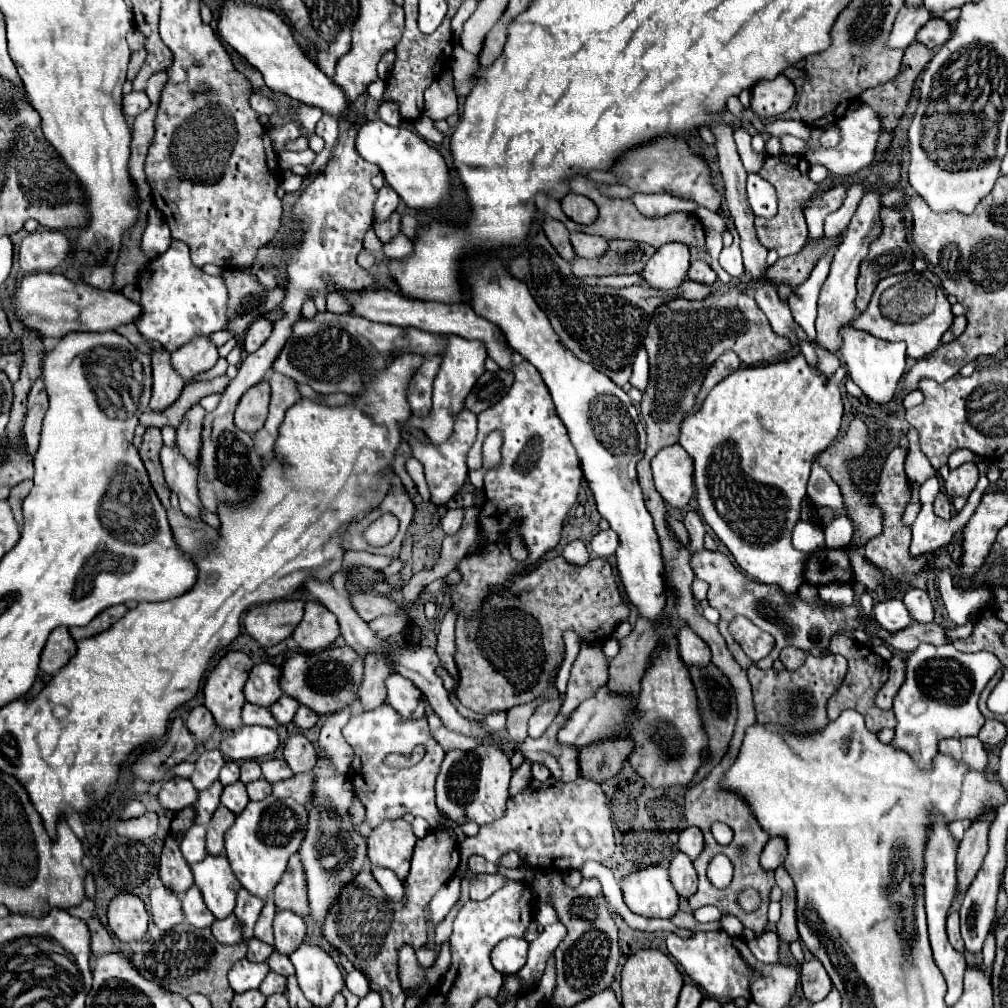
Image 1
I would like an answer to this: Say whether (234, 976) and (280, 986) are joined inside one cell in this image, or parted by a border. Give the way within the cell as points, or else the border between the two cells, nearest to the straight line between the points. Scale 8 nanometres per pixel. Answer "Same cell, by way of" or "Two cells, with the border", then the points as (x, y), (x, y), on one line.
Two cells, with the border (259, 989), (260, 984), (262, 984), (262, 982), (264, 981), (264, 978), (266, 978), (266, 976), (271, 971)

